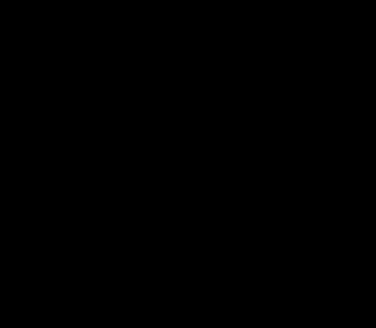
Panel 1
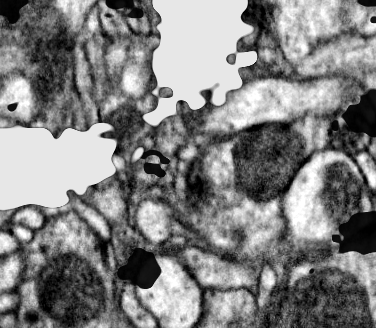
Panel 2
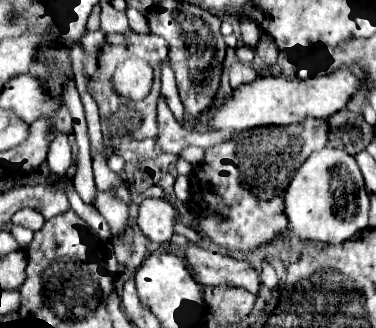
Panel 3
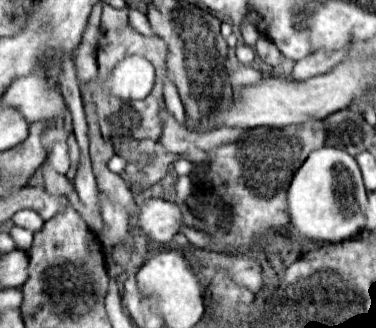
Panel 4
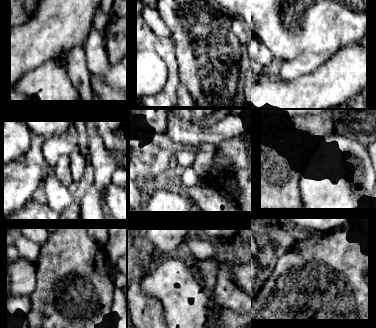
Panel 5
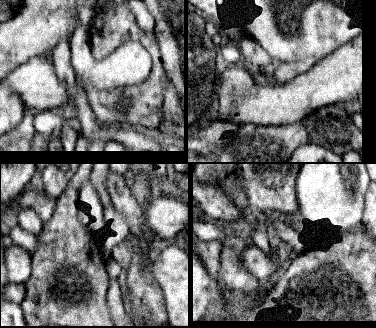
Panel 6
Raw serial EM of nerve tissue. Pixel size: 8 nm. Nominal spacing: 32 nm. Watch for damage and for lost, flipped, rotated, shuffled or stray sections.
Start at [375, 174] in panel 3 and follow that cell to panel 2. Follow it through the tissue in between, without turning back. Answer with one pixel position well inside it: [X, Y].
[368, 165]

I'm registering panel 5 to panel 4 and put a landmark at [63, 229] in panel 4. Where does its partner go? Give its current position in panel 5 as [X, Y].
[69, 239]

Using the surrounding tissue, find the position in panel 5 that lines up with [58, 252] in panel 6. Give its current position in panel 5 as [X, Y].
[63, 264]

